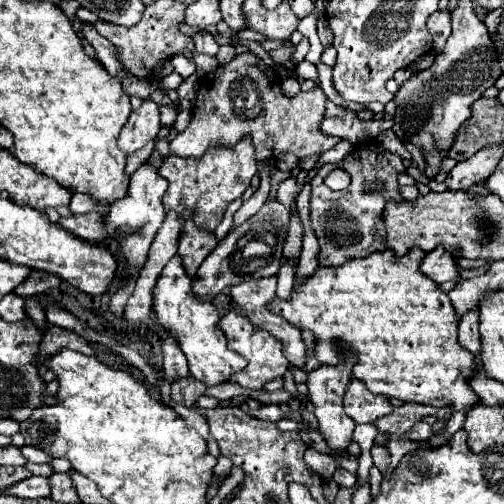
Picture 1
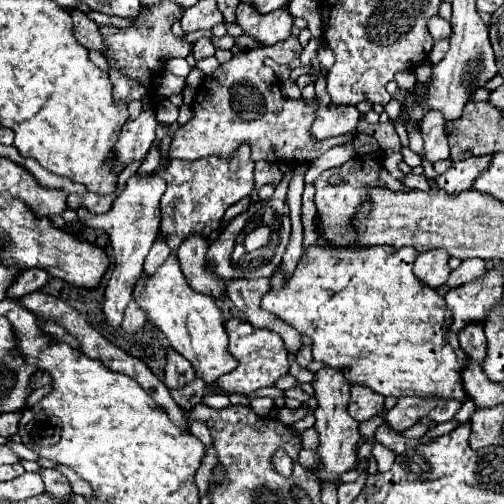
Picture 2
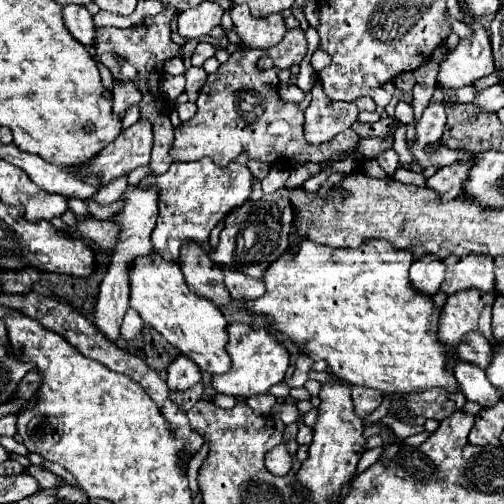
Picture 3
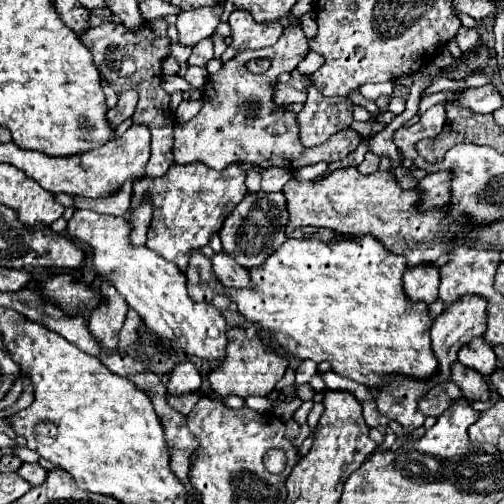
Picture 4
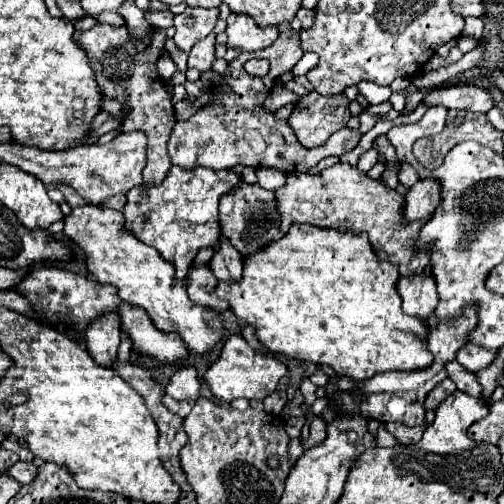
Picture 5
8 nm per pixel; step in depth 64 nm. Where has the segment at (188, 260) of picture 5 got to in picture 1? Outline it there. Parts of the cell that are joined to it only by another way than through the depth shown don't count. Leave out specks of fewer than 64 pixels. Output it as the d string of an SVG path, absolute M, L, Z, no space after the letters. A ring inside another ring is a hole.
M244 136L234 146L212 144L200 158L180 158L170 154L164 158L158 172L168 180L168 190L164 194L166 210L176 210L182 214L184 208L190 208L194 212L194 222L200 228L214 230L222 222L226 206L240 198L250 186L250 178L258 172L258 162L254 158L250 136Z

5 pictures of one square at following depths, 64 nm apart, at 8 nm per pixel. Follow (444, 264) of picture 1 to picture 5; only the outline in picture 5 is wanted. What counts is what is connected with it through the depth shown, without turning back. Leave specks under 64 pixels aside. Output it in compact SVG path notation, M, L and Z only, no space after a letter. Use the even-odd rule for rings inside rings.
M422 272L416 276L402 276L398 282L398 292L402 296L402 310L406 314L418 316L420 320L428 320L438 304L436 280L430 272Z

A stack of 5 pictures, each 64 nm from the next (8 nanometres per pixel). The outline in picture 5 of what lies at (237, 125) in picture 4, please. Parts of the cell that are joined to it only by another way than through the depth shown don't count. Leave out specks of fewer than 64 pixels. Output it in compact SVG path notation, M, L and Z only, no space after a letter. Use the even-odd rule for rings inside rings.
M284 30L272 46L252 54L270 60L270 72L262 78L250 76L244 70L246 52L240 54L236 60L232 60L226 72L222 74L218 90L212 90L208 104L202 110L198 110L192 118L174 124L172 136L168 140L168 156L172 164L180 168L204 166L212 170L224 170L242 164L254 168L278 168L286 174L292 174L292 172L306 172L308 168L316 166L322 158L342 156L356 148L362 136L360 130L344 128L338 130L336 136L330 138L324 146L308 150L296 140L296 134L292 132L288 120L278 120L274 114L264 110L264 100L270 94L274 80L280 74L292 70L304 54L304 50L300 48L300 32ZM222 84L226 84L228 88L222 90L220 88Z

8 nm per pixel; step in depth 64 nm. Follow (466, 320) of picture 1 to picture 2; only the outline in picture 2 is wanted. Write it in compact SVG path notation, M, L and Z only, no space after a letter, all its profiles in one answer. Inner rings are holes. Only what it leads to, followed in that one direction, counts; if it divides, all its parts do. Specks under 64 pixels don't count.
M470 322L466 324L466 328L462 328L458 332L460 336L460 346L462 350L474 360L474 362L482 362L486 358L486 336L482 332L482 324L480 322Z

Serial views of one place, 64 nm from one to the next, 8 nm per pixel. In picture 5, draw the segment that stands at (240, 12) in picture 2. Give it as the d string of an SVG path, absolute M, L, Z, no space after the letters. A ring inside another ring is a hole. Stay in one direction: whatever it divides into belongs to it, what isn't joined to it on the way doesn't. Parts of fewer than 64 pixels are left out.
M232 12L226 22L228 22L228 28L226 28L228 54L224 56L224 59L228 62L240 56L242 52L254 52L274 44L274 40L280 34L278 28L260 28L250 16L244 16L244 14Z

